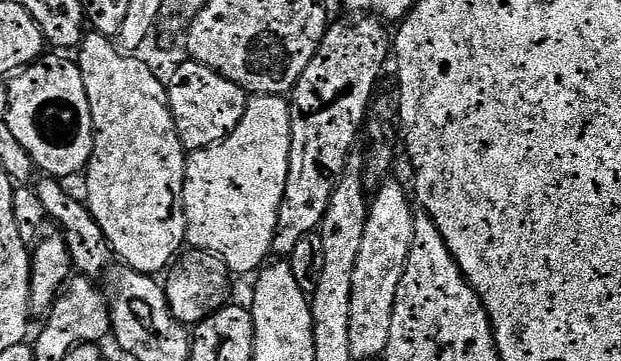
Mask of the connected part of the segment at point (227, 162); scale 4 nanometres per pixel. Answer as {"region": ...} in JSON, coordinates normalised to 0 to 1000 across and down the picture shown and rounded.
{"region":[[[432,260],[406,266],[377,366],[353,404],[308,418],[308,443],[296,452],[296,596],[300,670],[304,684],[348,706],[375,762],[406,759],[427,734],[438,704],[448,587],[457,551],[461,488],[467,454],[467,283],[462,269]]]}

